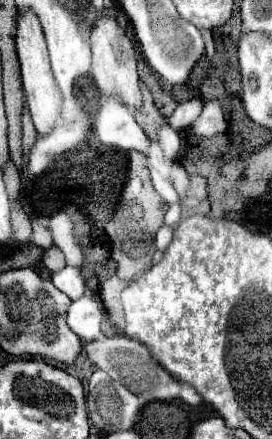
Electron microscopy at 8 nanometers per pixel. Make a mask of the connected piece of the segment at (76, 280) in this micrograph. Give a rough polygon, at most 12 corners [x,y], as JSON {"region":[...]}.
{"region":[[78,267],[52,273],[52,283],[70,299],[86,291]]}

